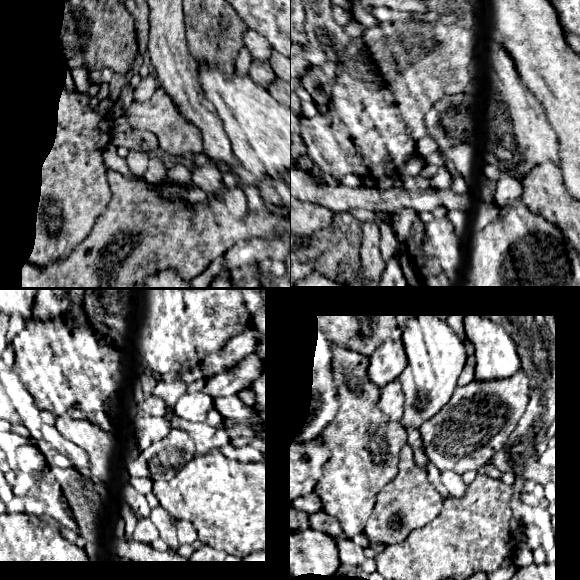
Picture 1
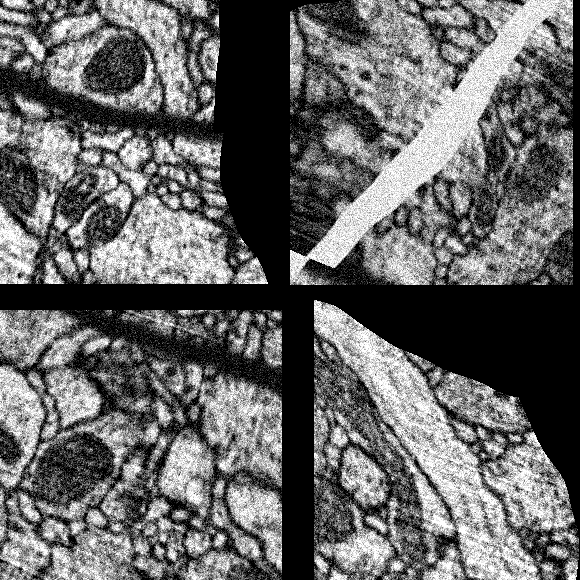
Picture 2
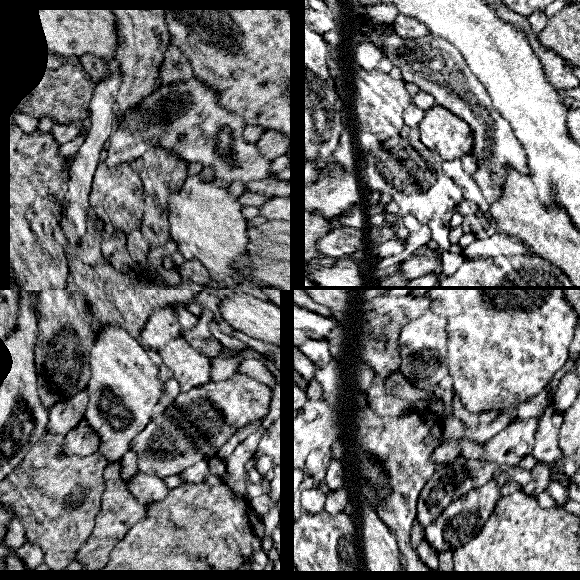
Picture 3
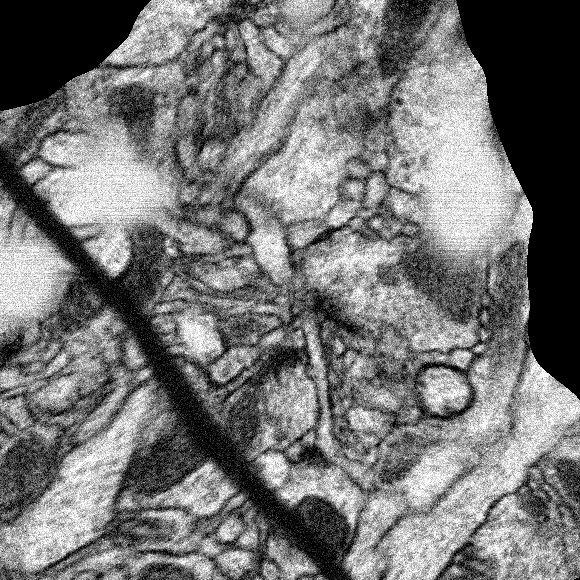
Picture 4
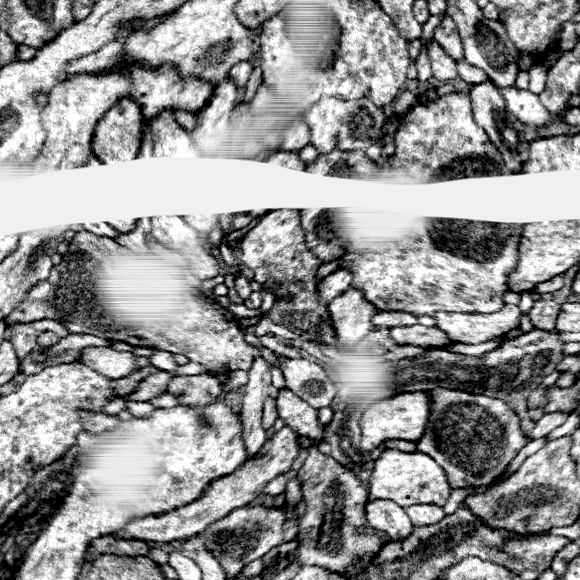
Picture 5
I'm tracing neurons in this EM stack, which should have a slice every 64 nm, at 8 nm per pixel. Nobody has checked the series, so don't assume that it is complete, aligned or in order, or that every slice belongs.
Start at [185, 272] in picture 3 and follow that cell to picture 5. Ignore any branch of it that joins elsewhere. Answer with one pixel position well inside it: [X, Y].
[269, 414]

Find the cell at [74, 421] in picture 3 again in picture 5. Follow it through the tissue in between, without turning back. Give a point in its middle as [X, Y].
[390, 516]

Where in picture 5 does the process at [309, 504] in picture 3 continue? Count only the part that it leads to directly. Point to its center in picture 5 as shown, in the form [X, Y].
[576, 316]

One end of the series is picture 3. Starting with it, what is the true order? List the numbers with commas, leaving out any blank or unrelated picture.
3, 2, 1, 4, 5

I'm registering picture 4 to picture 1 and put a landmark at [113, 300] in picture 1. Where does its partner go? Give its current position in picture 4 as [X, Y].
[239, 415]

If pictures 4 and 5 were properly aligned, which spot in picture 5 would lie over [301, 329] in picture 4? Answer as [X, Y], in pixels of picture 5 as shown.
[254, 304]

